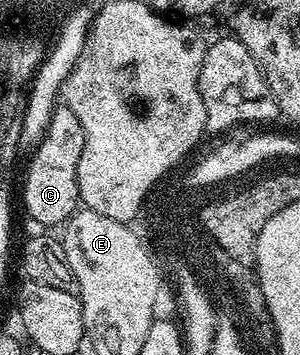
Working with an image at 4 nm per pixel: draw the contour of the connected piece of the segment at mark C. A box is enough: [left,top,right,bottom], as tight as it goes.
[24,106,84,225]

